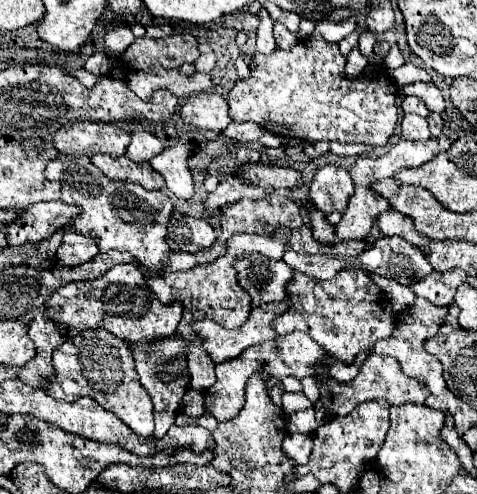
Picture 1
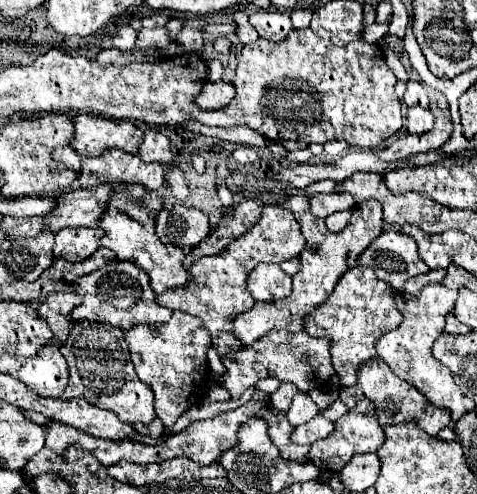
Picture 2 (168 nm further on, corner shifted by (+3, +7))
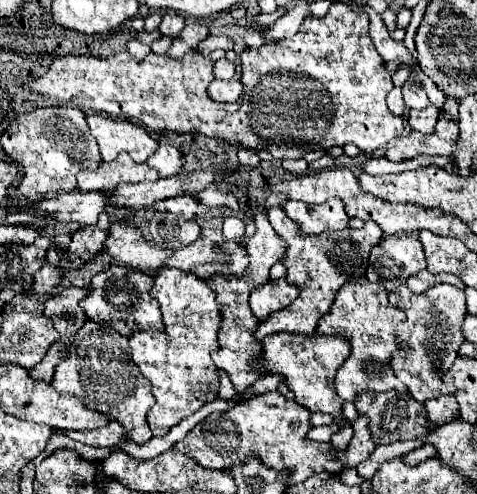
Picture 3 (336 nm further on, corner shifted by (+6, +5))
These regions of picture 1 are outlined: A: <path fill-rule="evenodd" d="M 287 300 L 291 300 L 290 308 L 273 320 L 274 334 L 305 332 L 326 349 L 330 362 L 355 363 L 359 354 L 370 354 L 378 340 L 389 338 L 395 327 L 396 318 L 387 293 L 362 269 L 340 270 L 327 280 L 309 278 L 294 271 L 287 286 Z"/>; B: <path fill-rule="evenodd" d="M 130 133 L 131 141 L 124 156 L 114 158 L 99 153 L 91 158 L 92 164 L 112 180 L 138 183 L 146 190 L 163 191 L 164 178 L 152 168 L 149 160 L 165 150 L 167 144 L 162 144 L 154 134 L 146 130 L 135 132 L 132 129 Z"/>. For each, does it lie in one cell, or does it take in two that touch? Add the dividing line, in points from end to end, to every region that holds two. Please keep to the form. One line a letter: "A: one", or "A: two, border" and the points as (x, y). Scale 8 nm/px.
A: one
B: two, border (124, 155), (137, 162), (148, 162)

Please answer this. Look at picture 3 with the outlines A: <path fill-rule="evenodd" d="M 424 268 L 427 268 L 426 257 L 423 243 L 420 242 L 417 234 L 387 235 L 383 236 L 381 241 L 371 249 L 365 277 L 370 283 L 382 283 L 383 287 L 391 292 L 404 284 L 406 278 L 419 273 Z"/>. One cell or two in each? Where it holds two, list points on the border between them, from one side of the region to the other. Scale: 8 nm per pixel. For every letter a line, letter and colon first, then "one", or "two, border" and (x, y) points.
A: one

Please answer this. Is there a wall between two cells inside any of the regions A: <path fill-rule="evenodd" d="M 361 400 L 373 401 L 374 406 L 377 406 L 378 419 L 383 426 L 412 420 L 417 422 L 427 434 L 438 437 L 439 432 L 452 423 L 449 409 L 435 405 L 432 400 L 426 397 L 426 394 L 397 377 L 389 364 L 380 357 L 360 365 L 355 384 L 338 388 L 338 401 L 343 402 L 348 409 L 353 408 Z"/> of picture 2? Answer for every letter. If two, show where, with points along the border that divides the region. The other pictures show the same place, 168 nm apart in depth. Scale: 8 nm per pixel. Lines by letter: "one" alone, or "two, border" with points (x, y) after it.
A: one

